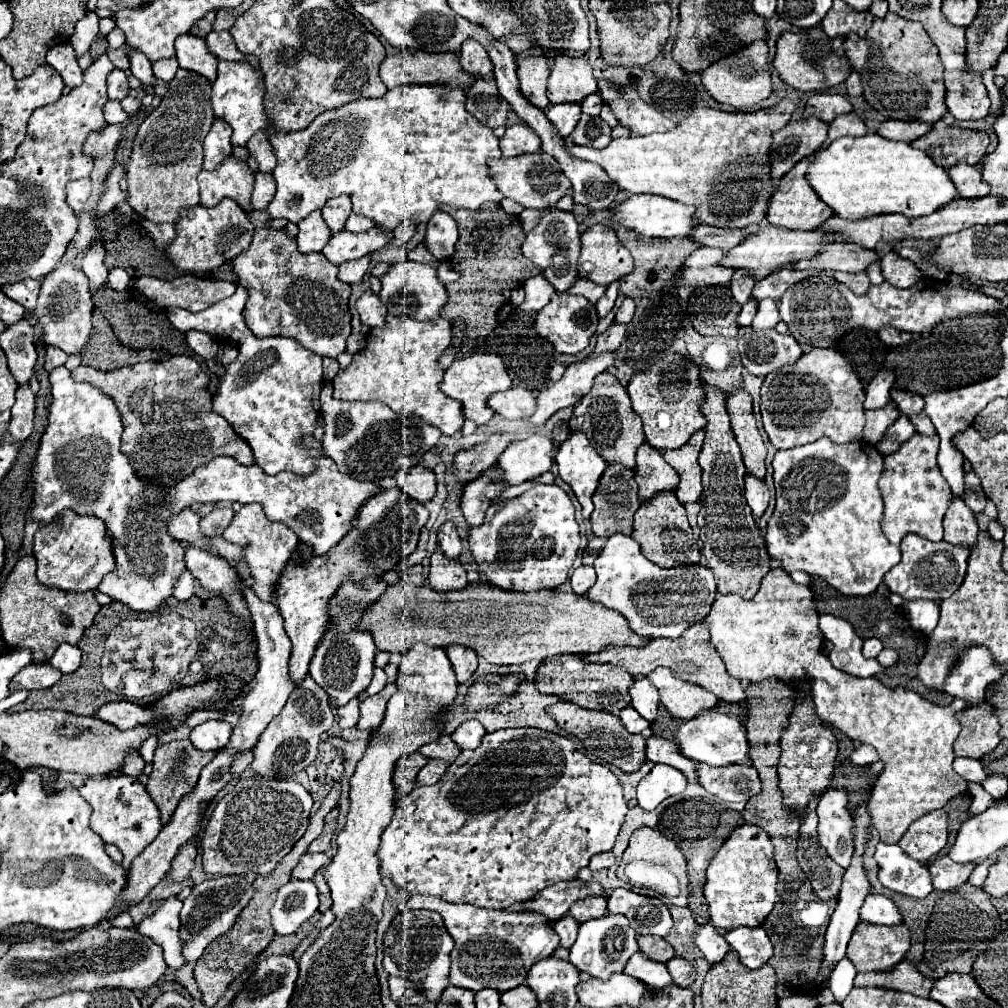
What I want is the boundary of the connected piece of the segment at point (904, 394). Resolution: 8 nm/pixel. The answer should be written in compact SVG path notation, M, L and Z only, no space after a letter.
M891 391L891 401L897 405L897 411L901 415L915 415L923 411L923 397L921 395L913 395L909 391Z

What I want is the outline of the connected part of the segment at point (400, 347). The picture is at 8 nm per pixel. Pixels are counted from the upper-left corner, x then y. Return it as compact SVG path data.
M387 315L387 327L385 327L385 329L373 329L373 331L367 335L367 347L365 347L361 353L357 353L357 355L353 357L353 363L351 363L345 371L339 371L337 377L333 379L333 389L335 389L335 391L333 391L333 397L335 397L335 399L349 399L349 401L381 401L381 403L389 405L395 413L415 413L415 415L423 417L429 425L437 427L443 435L453 435L453 433L457 433L457 431L463 427L463 421L465 421L465 417L461 415L461 403L457 405L455 399L449 399L449 397L443 395L443 393L439 391L439 387L437 387L437 383L441 381L441 375L443 375L443 369L437 367L437 359L439 359L441 351L449 345L449 327L451 327L451 323L449 323L447 319L439 319L439 321L435 321L435 323L421 323L421 321L415 321L415 319L409 319L409 317Z

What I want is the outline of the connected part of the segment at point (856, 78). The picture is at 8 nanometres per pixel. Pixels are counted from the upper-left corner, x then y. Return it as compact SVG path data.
M851 71L849 79L845 81L845 87L847 87L847 93L849 93L851 97L859 97L859 95L863 95L863 85L861 85L861 75L859 75L857 71Z

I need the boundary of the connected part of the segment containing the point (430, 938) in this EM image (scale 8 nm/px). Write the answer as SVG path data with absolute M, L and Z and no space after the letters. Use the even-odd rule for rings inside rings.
M403 909L399 911L385 937L385 959L383 959L383 967L385 971L389 971L389 975L399 975L405 979L411 979L417 983L417 987L421 991L425 991L427 999L437 1001L441 991L449 985L447 977L449 977L449 953L453 949L453 939L447 933L443 919L437 911L429 911L429 909Z

